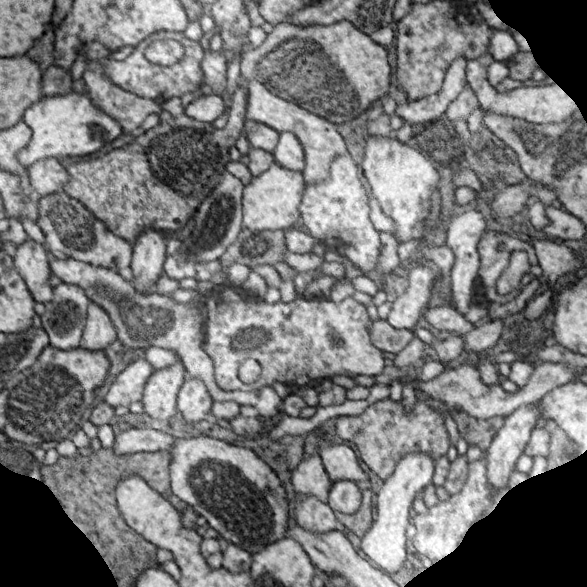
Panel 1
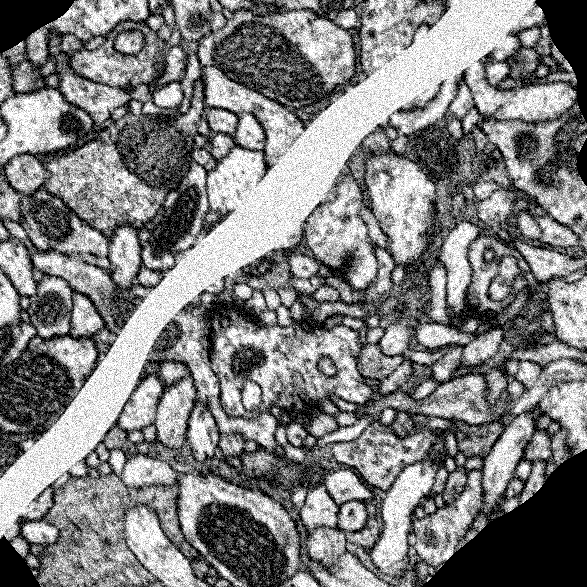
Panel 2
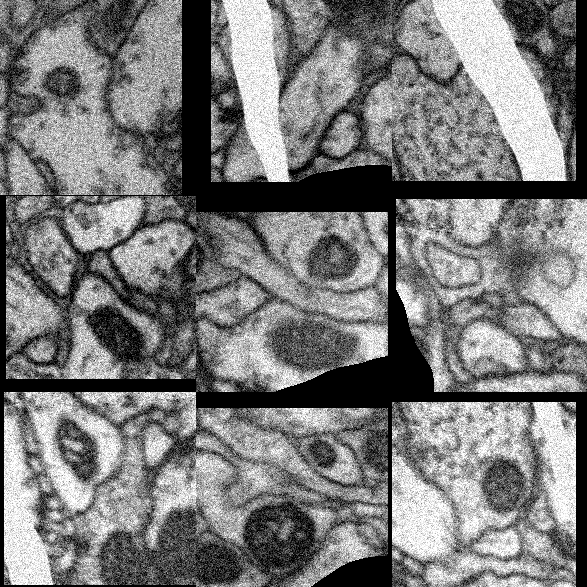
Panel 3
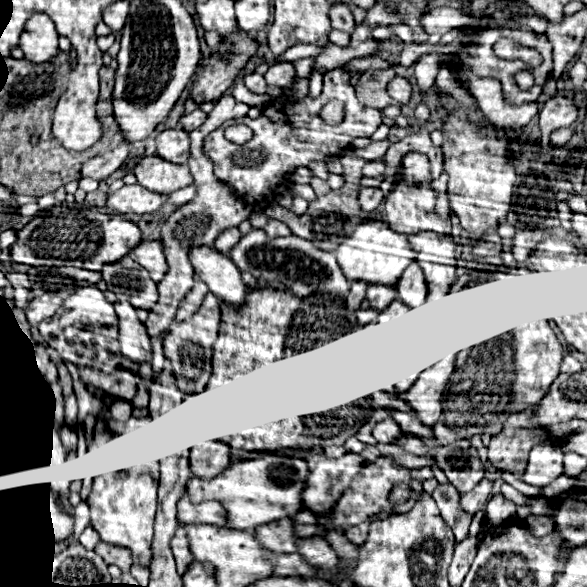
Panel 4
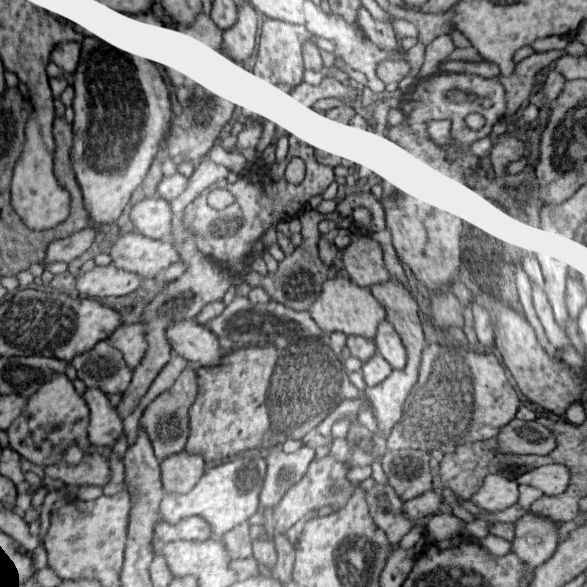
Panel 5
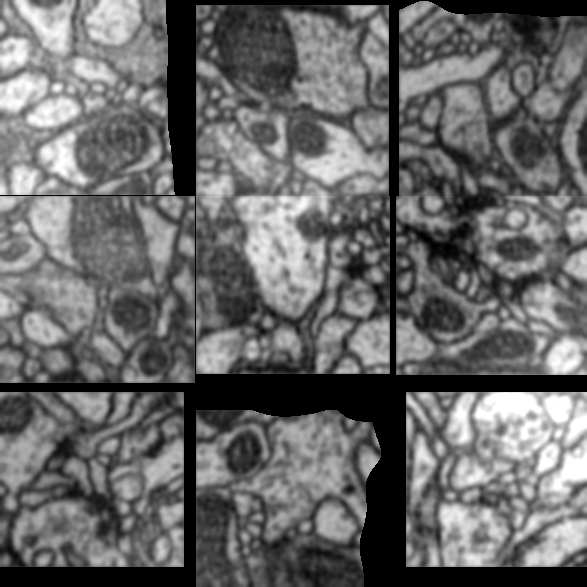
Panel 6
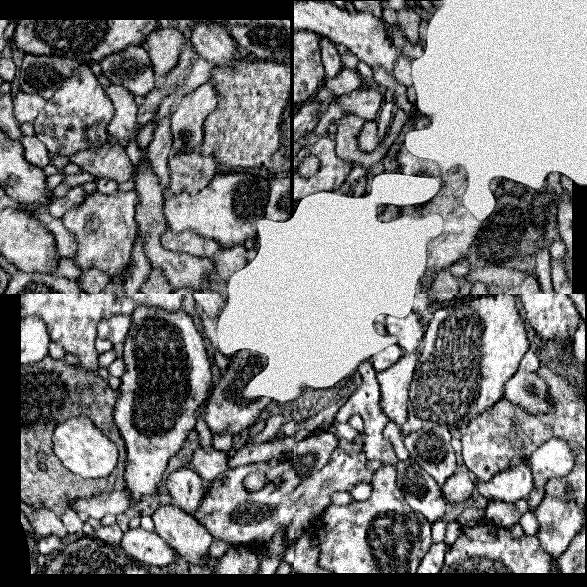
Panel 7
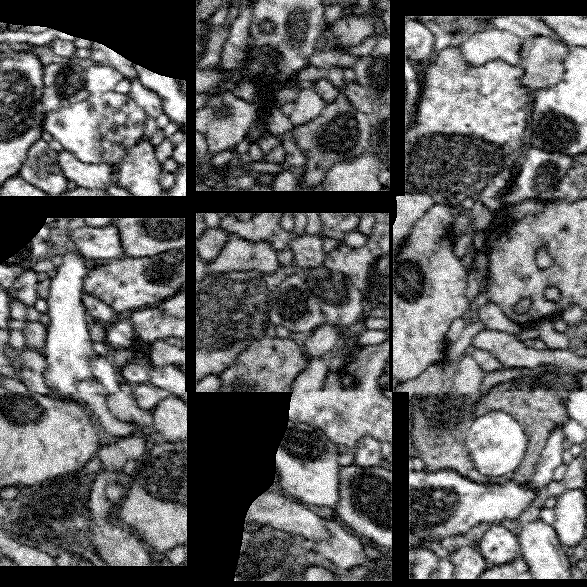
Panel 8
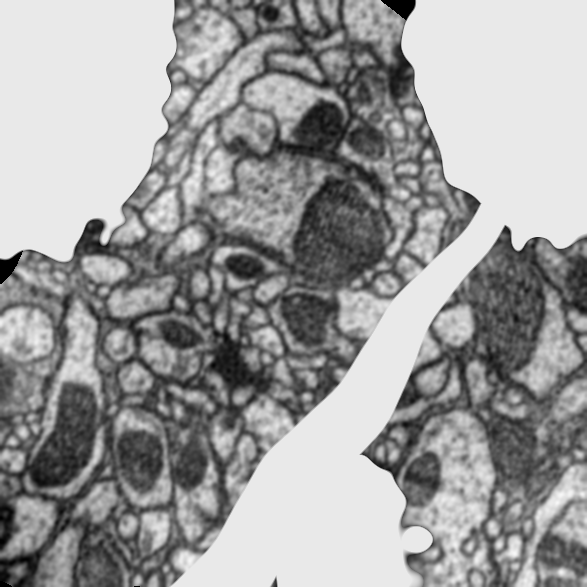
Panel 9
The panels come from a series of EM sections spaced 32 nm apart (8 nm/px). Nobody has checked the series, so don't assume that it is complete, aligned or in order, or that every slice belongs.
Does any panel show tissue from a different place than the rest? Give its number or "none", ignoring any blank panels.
3

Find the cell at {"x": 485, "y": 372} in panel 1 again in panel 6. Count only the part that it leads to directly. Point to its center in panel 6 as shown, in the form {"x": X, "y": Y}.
{"x": 134, "y": 446}

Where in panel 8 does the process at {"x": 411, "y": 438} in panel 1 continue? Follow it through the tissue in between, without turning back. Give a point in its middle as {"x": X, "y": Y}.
{"x": 134, "y": 283}

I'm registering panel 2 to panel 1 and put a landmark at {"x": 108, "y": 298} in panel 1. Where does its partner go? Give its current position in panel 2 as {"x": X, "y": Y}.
{"x": 91, "y": 289}

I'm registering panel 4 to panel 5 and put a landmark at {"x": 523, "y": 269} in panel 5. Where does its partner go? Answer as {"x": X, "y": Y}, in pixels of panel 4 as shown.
{"x": 569, "y": 208}

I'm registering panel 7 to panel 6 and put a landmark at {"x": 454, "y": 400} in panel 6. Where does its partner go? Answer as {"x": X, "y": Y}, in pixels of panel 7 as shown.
{"x": 132, "y": 98}

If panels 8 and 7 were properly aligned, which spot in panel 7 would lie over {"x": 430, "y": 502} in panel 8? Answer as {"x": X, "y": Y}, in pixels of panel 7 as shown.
{"x": 152, "y": 404}

